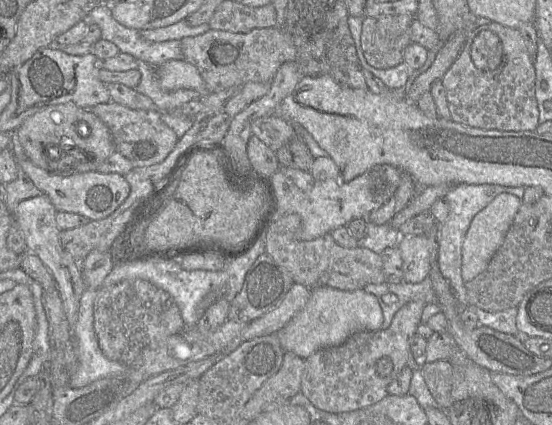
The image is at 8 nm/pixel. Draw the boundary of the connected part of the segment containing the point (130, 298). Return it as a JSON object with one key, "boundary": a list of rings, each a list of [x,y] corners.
{"boundary":[[[126,279],[97,289],[94,330],[103,354],[110,360],[130,365],[147,347],[155,347],[185,329],[177,305],[164,290],[142,279]]]}

